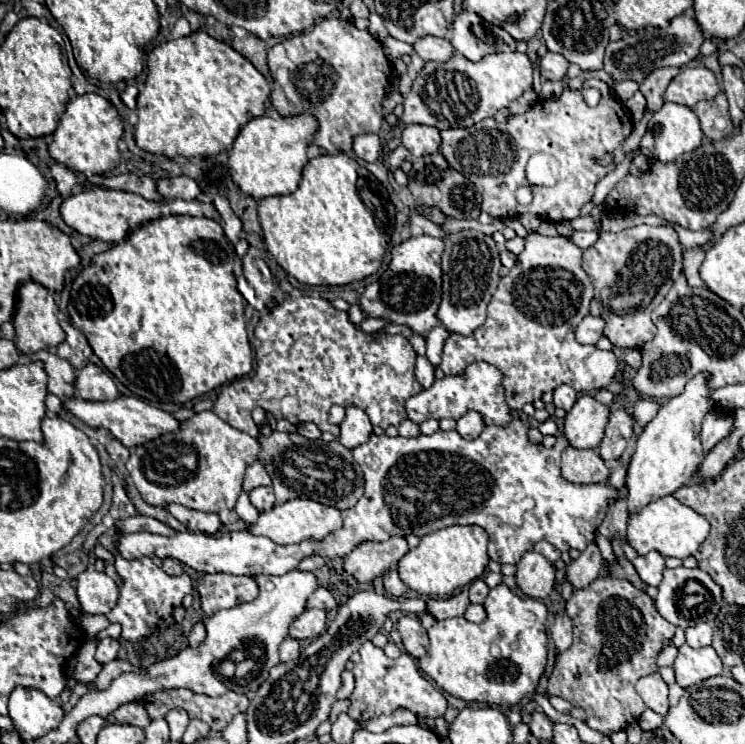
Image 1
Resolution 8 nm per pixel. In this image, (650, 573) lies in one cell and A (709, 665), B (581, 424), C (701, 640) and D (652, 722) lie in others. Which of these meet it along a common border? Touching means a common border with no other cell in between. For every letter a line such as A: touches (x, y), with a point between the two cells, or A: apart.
A: apart
B: apart
C: apart
D: apart

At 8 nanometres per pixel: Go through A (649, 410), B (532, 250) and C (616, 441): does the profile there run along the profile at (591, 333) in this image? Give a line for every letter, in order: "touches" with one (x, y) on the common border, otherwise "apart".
A: apart
B: touches (575, 336)
C: apart

